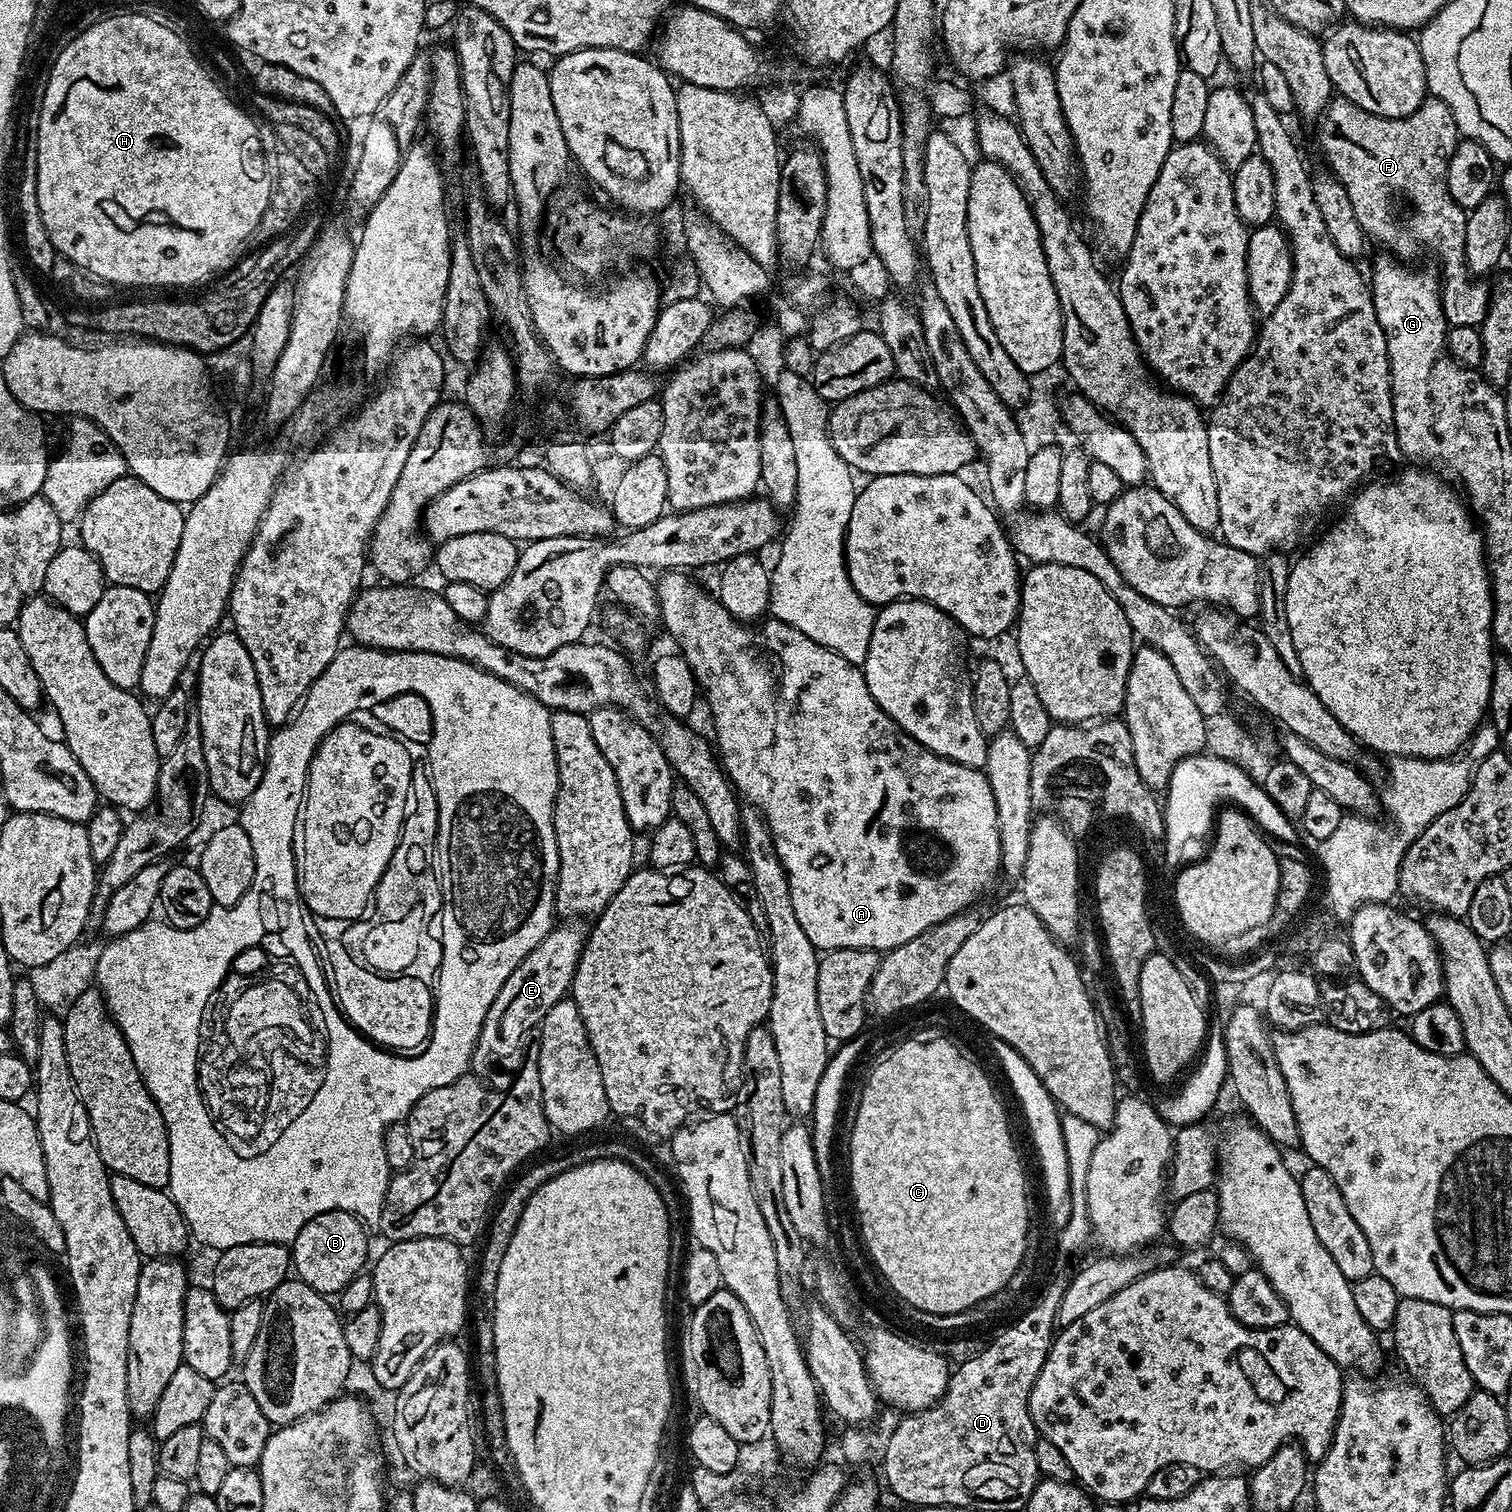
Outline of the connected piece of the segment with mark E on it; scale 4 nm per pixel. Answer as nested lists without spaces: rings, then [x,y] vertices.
[[[565,919],[553,926],[546,938],[542,938],[542,942],[538,942],[538,946],[534,946],[522,962],[518,962],[510,978],[506,978],[502,990],[498,990],[498,998],[494,998],[490,1010],[486,1010],[486,1018],[472,1051],[470,1068],[475,1075],[487,1077],[487,1072],[502,1067],[516,1051],[517,1055],[529,1035],[527,1032],[543,1022],[550,1006],[569,995],[589,931],[589,925],[583,919]]]

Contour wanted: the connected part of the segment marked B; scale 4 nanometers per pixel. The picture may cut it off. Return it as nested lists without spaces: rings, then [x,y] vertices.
[[[330,1210],[310,1218],[290,1245],[290,1264],[295,1275],[314,1291],[328,1298],[335,1297],[355,1276],[361,1275],[369,1263],[368,1236],[364,1231],[365,1225],[358,1217],[342,1210]]]

